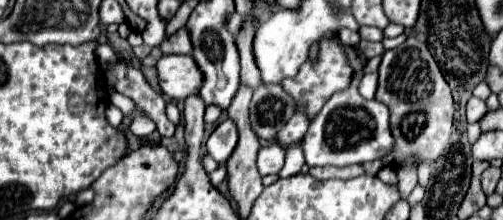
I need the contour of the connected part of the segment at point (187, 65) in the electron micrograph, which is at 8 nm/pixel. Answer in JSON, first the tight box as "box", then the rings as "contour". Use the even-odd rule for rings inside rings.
{"box":[157,55,203,101],"contour":[[[163,55],[157,71],[163,93],[173,101],[185,101],[197,95],[203,85],[203,73],[191,55]]]}

